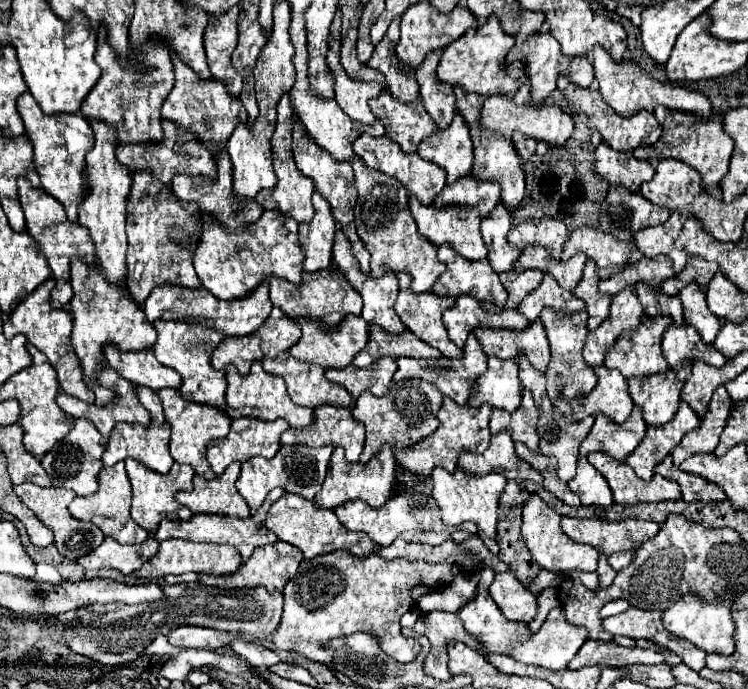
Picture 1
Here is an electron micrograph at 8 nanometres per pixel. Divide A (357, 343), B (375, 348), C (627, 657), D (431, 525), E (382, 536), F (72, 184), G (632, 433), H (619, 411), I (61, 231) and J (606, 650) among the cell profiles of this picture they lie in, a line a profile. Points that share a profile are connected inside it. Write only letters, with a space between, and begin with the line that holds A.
A
B
C J
D E
F
G
H
I

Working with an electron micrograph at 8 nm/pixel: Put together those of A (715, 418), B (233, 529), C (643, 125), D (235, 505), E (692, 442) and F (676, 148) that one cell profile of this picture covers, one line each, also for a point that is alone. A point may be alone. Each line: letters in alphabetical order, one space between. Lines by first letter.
A E
B
C
D
F

